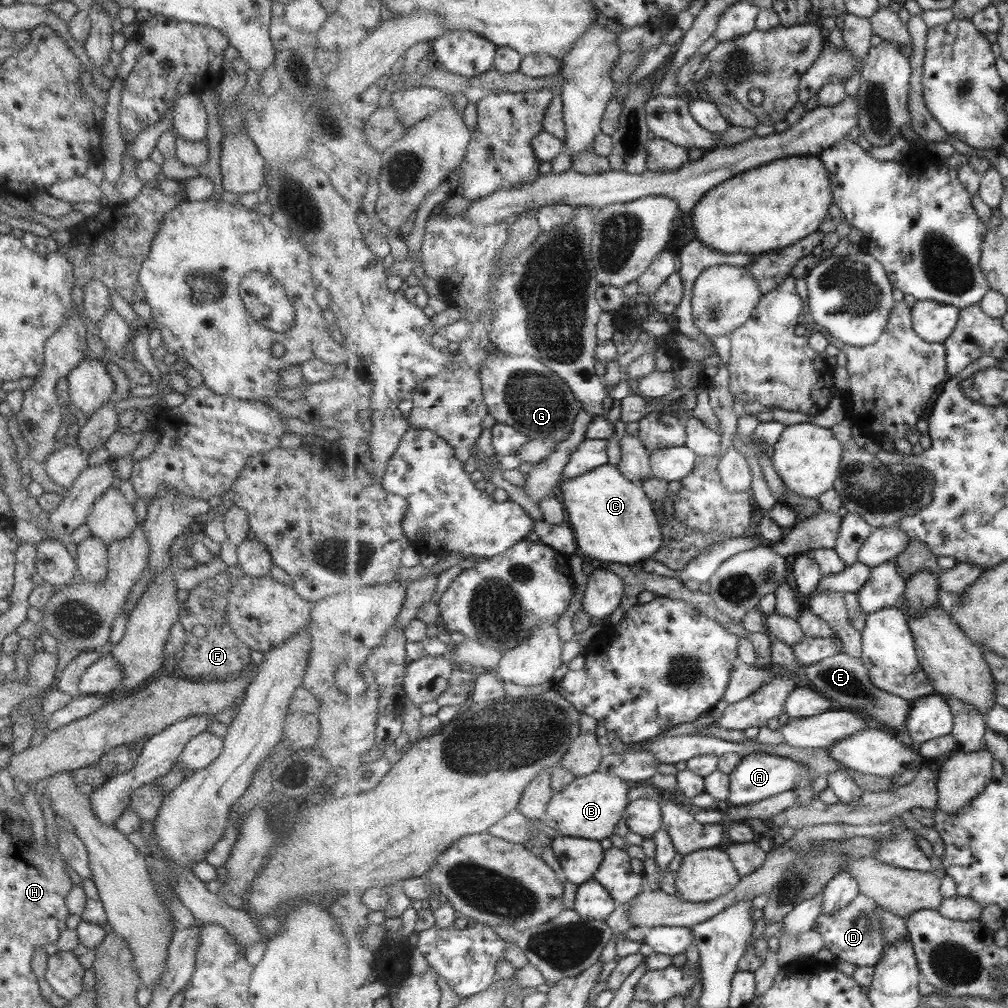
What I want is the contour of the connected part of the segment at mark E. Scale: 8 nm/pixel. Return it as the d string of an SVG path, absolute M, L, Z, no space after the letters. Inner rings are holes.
M845 652L837 653L815 664L807 665L803 672L810 680L811 687L833 701L837 707L851 712L865 712L873 720L883 722L883 726L889 726L895 736L906 739L907 720L909 720L912 702L875 687L870 672L859 657L851 657Z

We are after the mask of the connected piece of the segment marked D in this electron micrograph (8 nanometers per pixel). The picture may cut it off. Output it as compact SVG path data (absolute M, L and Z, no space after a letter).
M860 894L849 906L833 915L821 915L815 923L815 931L819 932L825 945L835 960L843 960L857 967L876 967L880 955L885 954L886 938L883 921L877 913L877 901L867 895Z

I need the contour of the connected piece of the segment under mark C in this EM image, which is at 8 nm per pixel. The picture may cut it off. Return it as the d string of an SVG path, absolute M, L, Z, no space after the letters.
M605 464L582 476L563 480L558 494L567 510L567 523L577 538L579 552L596 564L601 560L619 564L644 562L664 544L659 518L642 482L629 481L618 467Z

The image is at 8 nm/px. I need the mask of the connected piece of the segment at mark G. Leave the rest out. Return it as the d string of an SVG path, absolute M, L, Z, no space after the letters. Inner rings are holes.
M498 351L491 353L481 371L483 396L489 414L496 423L518 428L529 440L565 440L574 430L574 424L583 402L575 396L570 385L543 361L531 356L515 356Z

